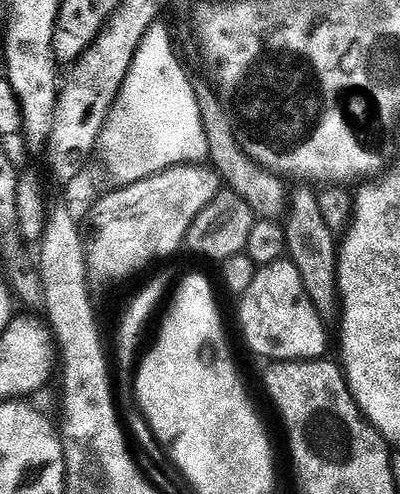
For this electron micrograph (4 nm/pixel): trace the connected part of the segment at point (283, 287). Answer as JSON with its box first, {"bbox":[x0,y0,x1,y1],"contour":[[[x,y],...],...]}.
{"bbox":[238,260,328,362],"contour":[[[289,260],[260,265],[238,302],[239,326],[253,353],[276,362],[310,362],[328,353],[324,315],[309,300],[301,272]]]}

